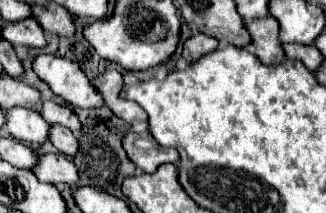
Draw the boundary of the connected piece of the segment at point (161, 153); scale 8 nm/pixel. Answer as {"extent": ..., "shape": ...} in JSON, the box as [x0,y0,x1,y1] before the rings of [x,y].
{"extent":[122,131,180,173],"shape":[[[144,131],[144,133],[128,133],[122,139],[122,145],[130,157],[130,161],[142,169],[144,173],[154,173],[164,163],[178,163],[180,157],[176,149],[164,149],[156,143],[156,139]]]}

